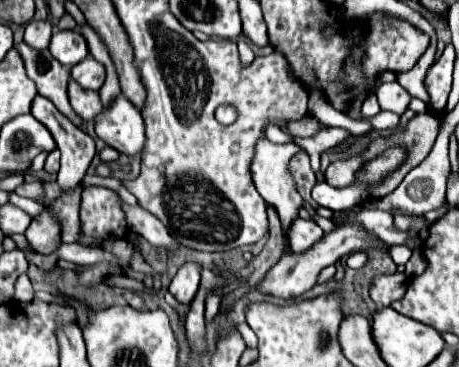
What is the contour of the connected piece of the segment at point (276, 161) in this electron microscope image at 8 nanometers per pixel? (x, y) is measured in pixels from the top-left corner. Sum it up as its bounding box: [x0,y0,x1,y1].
[252,140,304,240]

